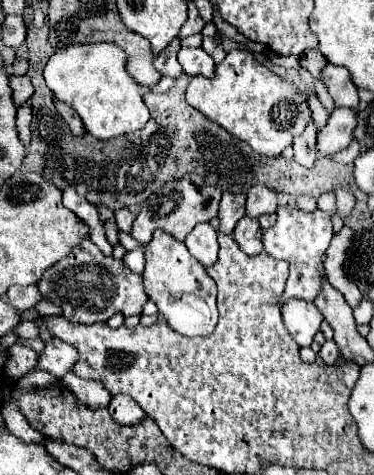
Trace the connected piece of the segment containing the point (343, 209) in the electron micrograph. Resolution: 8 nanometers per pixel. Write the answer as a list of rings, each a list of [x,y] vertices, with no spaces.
[[[336,188],[334,194],[336,194],[336,212],[340,218],[346,218],[354,208],[356,198],[348,188]]]

